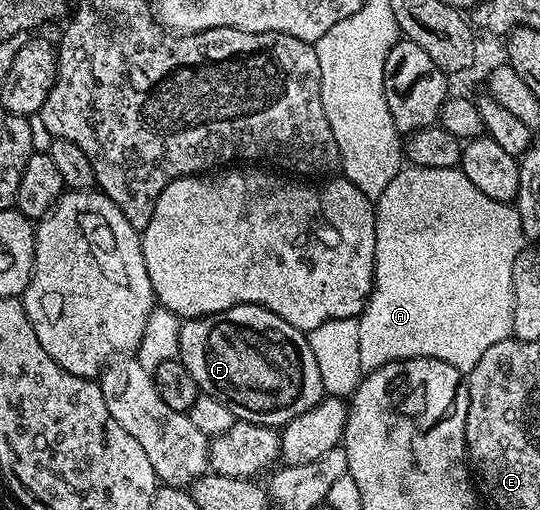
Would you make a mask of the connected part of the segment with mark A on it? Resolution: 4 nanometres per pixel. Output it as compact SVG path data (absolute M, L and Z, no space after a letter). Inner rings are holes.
M413 165L403 166L402 170L388 181L388 189L380 193L374 208L376 221L376 257L374 258L374 287L366 300L366 308L357 316L360 325L360 369L369 373L401 359L435 359L455 367L457 371L468 373L484 357L484 352L492 349L496 341L511 338L514 330L514 266L516 257L524 250L522 222L517 206L500 201L492 201L468 181L466 174L458 167L428 169Z

